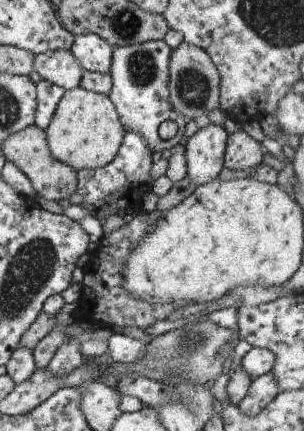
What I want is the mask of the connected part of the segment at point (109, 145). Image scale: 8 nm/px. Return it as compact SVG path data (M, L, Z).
M79 86L64 93L45 133L51 155L79 171L109 165L119 153L126 128L121 124L116 106L109 96L89 92Z

